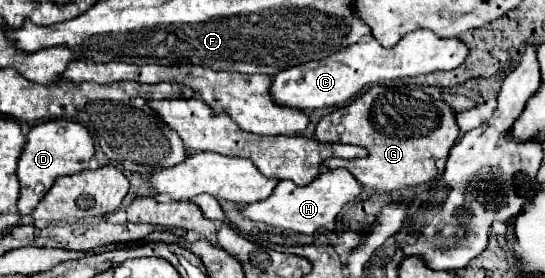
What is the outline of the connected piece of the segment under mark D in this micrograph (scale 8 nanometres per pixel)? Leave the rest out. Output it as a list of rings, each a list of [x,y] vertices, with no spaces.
[[[45,121],[31,127],[27,143],[19,157],[17,177],[21,183],[21,195],[17,201],[17,211],[21,217],[29,215],[43,195],[53,187],[55,179],[61,175],[75,175],[87,171],[89,159],[93,157],[93,139],[85,125],[75,121]]]

